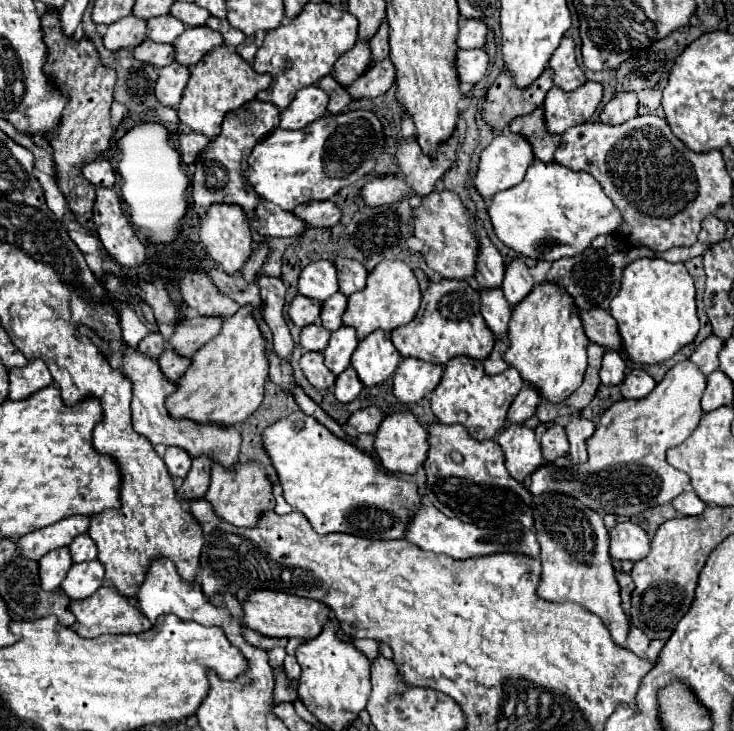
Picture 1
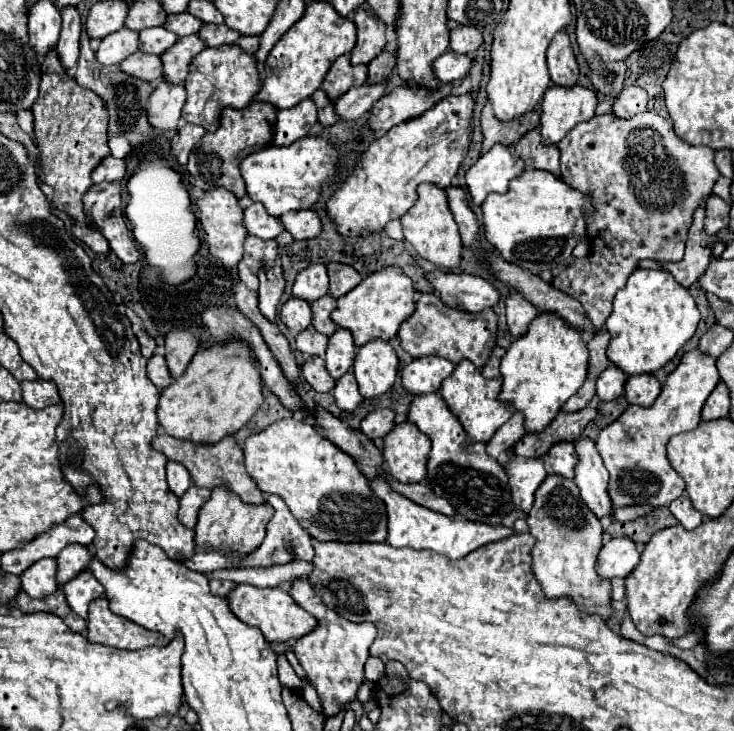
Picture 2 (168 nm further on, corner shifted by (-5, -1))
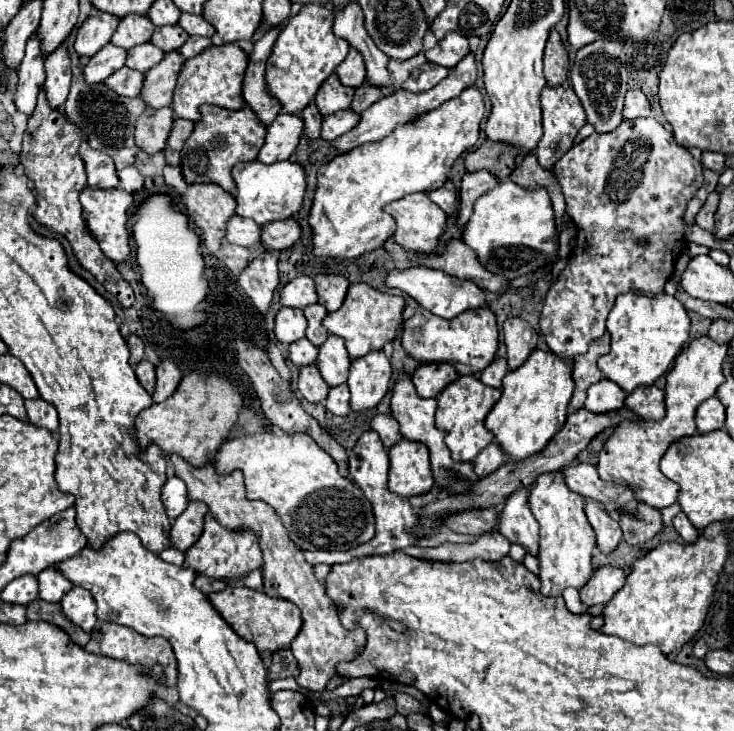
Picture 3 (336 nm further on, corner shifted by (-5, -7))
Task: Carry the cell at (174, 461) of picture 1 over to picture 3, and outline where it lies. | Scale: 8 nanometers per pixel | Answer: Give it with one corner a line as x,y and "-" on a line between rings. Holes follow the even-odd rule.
178,477
168,479
166,485
162,487
162,503
164,503
168,519
176,519
188,507
186,485

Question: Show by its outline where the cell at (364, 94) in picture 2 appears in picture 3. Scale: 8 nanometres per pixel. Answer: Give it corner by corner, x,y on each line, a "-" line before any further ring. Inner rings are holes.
340,111
336,115
330,115
324,119
322,123
322,131
320,131
320,137
324,141
332,141
344,133
348,133
352,127
356,127
356,123
360,121
360,115
352,113
352,111

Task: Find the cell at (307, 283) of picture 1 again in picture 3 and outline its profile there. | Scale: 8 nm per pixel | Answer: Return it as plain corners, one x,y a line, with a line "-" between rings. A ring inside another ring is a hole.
306,275
292,279
280,291
280,305
284,305
284,307
304,309
304,307
308,307
308,305
312,305
316,301
318,301
318,295
316,295
314,281
310,277
306,277

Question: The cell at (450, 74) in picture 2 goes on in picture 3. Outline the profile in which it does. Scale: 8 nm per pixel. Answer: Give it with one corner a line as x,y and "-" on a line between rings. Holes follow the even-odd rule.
422,63
420,67
410,71
410,77
402,83
404,91
410,93
420,93
420,91
428,91
432,89
436,83
440,83
444,79
444,75
448,75
448,69
436,65
436,63

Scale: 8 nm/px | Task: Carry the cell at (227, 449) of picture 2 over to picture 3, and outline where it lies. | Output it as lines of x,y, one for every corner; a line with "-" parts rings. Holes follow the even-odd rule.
178,455
170,457
170,461
176,467
176,475
186,483
190,501
206,503
220,525
232,531
250,531
258,537
264,559
264,593
268,597
292,601
302,615
302,627
296,639
290,643
290,649
300,665
300,675
296,677
296,683
310,691
324,691
326,683
336,675
336,663
352,661
358,657
358,651
364,649
364,631
348,631
342,627
338,619
338,609
326,595
326,583
316,579
314,567
304,559
304,553
290,541
288,531
284,531
284,525
280,523
280,519
276,519
276,513
268,509
266,503
244,499
244,479
240,471
234,471
232,475
216,475
210,463
202,469
196,469

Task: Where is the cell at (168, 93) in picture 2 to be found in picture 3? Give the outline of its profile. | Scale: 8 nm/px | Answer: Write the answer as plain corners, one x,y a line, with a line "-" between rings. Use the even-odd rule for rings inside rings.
146,109
140,119
136,121
136,147
140,147
146,153
158,153
164,151
166,139
168,139
168,129
172,129
172,109
156,109
150,111

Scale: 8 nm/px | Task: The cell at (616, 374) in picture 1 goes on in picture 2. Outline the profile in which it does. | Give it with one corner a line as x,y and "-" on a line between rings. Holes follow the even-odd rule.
636,269
630,277
628,283
616,293
614,297
614,311
606,321
606,329
610,333
610,347
608,347
608,359
614,363
610,365
596,381
596,393
602,401
612,401
616,397
622,395
624,391
624,383
626,383
626,375
636,375
636,373
654,373
660,367
664,367
670,359
676,357
676,353
684,347
684,343
696,333
700,321
700,311
696,307
694,297
690,295
690,291
680,285
672,273
664,271
664,269

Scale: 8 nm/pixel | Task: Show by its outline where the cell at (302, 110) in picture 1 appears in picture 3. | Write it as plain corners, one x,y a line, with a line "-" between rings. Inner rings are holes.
278,115
278,119
268,127
266,141
256,159
266,165
286,161
296,149
302,129
304,123
298,115

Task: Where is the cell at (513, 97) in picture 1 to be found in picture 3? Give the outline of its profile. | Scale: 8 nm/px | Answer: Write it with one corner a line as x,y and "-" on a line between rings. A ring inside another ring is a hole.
484,141
474,153
466,155
464,163
466,163
468,173
486,169
492,175
496,175
498,181
502,181
502,179
508,179
510,173
514,171
516,151
512,151
512,147
502,145
502,143

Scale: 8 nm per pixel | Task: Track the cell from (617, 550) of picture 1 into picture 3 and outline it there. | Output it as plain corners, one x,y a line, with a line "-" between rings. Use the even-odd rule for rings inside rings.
618,567
598,569
590,581
580,589
580,601
584,605
604,605
614,593
618,593
626,583
626,573

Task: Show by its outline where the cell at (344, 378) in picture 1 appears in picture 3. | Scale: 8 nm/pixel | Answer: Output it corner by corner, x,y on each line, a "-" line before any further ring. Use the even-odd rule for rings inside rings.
342,383
342,385
332,387
332,389
328,391
328,397
326,397
324,407
326,407
328,411
332,411
334,415
342,415
342,417
344,417
344,415
350,413
350,409
348,409
348,399
350,399
348,385

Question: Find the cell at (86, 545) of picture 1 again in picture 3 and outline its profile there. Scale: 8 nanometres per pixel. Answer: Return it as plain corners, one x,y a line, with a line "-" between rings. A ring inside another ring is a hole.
48,567
38,573
38,597
46,603
60,603
66,591
72,589
72,583
64,579
56,569

